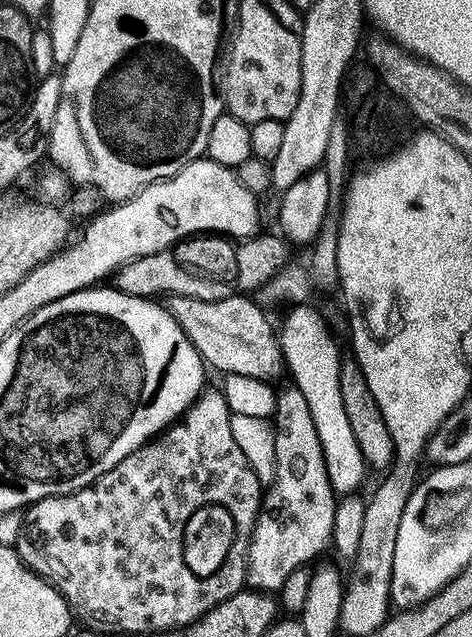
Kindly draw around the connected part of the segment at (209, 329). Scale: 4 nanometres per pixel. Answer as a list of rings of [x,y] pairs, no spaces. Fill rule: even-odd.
[[[234,293],[227,298],[211,302],[189,296],[169,296],[163,304],[168,313],[179,323],[181,330],[191,339],[192,345],[199,351],[202,360],[212,370],[215,368],[223,375],[237,374],[271,383],[285,371],[280,338],[264,311],[250,299],[252,299],[250,296],[243,293]]]

